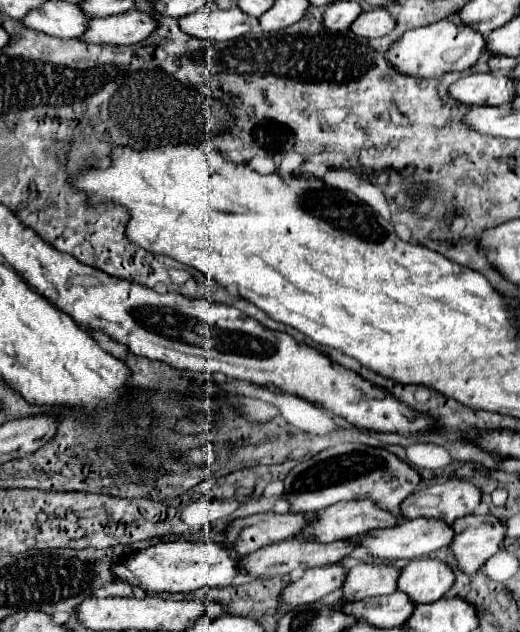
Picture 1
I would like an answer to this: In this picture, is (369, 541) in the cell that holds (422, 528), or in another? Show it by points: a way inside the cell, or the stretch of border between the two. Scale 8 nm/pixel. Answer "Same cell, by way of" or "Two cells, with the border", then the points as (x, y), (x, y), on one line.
Same cell, by way of (371, 543)

